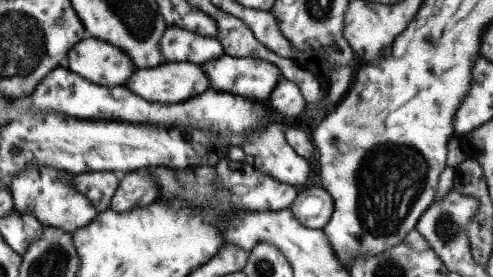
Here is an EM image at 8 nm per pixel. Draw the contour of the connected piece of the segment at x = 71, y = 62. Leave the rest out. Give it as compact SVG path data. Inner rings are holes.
M93 36L73 45L64 66L102 86L125 86L125 81L138 69L133 58L119 46Z

